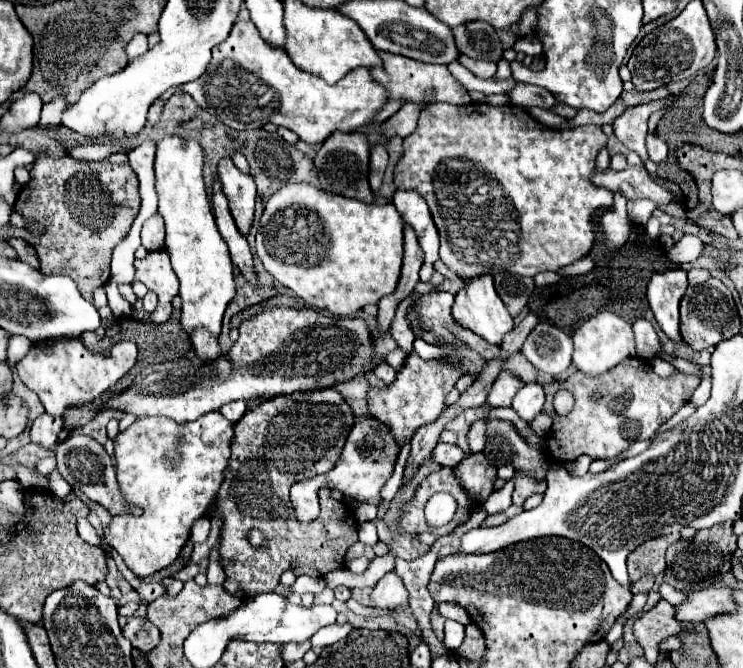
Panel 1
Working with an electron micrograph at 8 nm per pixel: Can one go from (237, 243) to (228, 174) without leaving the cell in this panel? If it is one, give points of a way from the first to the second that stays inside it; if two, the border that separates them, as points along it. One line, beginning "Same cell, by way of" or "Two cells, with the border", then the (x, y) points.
Two cells, with the border (216, 177), (218, 177), (221, 183), (223, 194), (228, 200), (229, 210), (233, 215), (233, 220), (239, 232), (247, 237)

